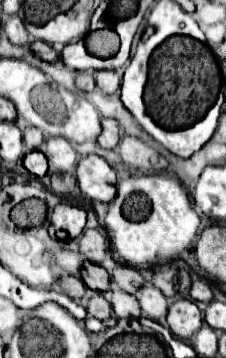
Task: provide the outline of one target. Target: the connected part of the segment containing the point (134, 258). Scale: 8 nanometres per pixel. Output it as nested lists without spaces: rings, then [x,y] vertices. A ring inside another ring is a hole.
[[[167,173],[133,175],[117,183],[117,197],[107,205],[101,225],[109,235],[113,259],[117,263],[131,265],[135,269],[147,269],[173,261],[181,251],[191,247],[199,229],[199,215],[193,211],[189,193],[177,177]],[[133,195],[141,195],[145,197],[145,203],[149,203],[147,211],[143,211],[143,219],[131,219],[125,213],[125,205]]]

